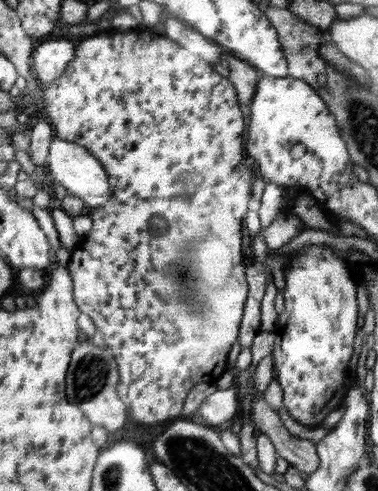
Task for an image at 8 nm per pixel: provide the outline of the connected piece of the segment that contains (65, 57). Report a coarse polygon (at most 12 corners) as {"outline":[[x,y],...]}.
{"outline":[[48,39],[33,50],[31,69],[43,84],[74,58],[72,41]]}

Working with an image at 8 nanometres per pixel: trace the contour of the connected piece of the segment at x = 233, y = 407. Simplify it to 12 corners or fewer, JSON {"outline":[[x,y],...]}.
{"outline":[[236,386],[218,389],[198,408],[200,424],[219,426],[237,412]]}

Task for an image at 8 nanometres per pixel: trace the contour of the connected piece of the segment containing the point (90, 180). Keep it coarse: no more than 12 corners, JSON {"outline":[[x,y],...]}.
{"outline":[[52,139],[44,168],[87,206],[111,197],[103,164],[79,144]]}

